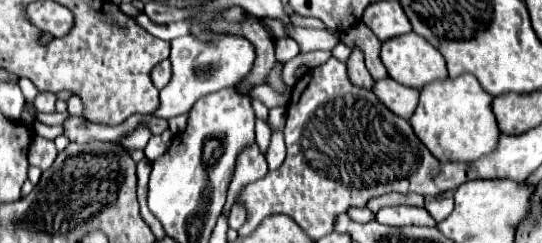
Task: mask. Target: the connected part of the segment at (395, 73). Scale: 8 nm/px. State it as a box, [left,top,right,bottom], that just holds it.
[382,33,448,89]

